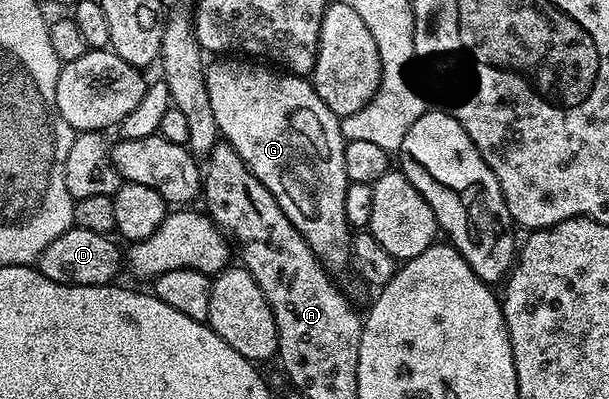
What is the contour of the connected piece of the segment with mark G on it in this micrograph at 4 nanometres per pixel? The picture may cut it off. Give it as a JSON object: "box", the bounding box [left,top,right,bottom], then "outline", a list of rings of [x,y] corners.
{"box":[204,57,352,273],"outline":[[[222,57],[212,62],[205,66],[204,80],[216,127],[223,140],[235,149],[262,185],[270,190],[320,262],[334,273],[346,269],[351,260],[352,228],[346,221],[345,201],[349,184],[345,169],[346,135],[342,133],[339,116],[318,97],[316,88],[303,76],[289,75],[238,57]]]}

